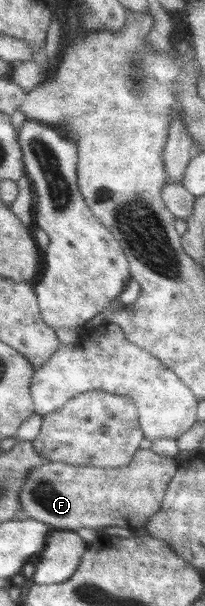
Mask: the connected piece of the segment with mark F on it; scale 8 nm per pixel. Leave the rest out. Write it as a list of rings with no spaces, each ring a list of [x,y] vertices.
[[[151,448],[138,449],[131,462],[122,468],[82,467],[69,463],[48,462],[32,468],[19,491],[22,516],[47,523],[56,530],[96,529],[96,527],[143,527],[149,517],[161,509],[165,491],[170,480],[175,476],[178,465],[174,458],[154,453]]]

